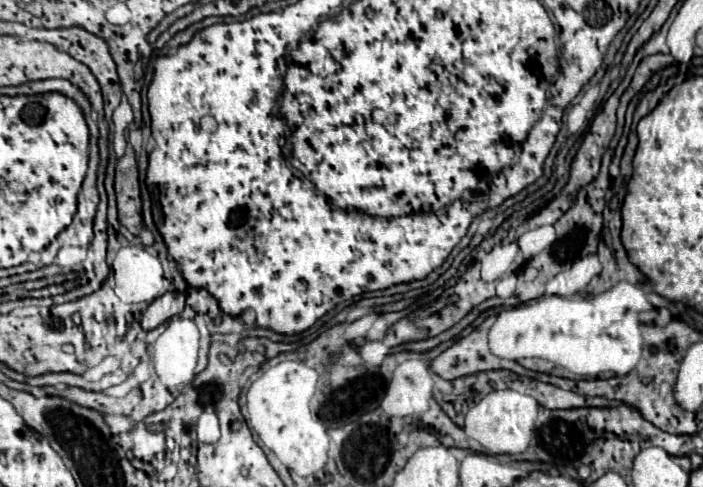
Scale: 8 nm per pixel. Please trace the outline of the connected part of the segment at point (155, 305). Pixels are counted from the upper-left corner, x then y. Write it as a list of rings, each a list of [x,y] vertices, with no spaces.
[[[172,291],[172,293],[166,293],[166,295],[154,299],[142,315],[142,329],[144,331],[156,329],[158,325],[168,321],[170,317],[182,313],[184,301],[186,301],[184,293],[178,293],[178,291]]]

